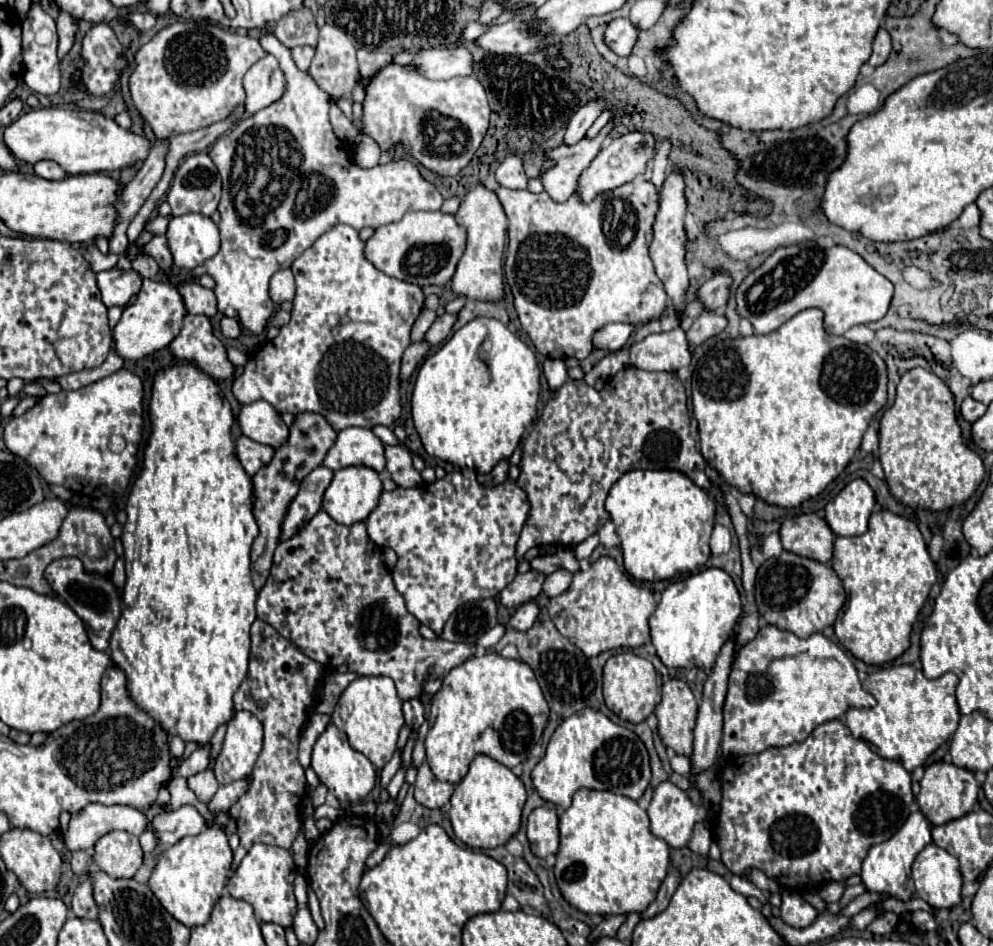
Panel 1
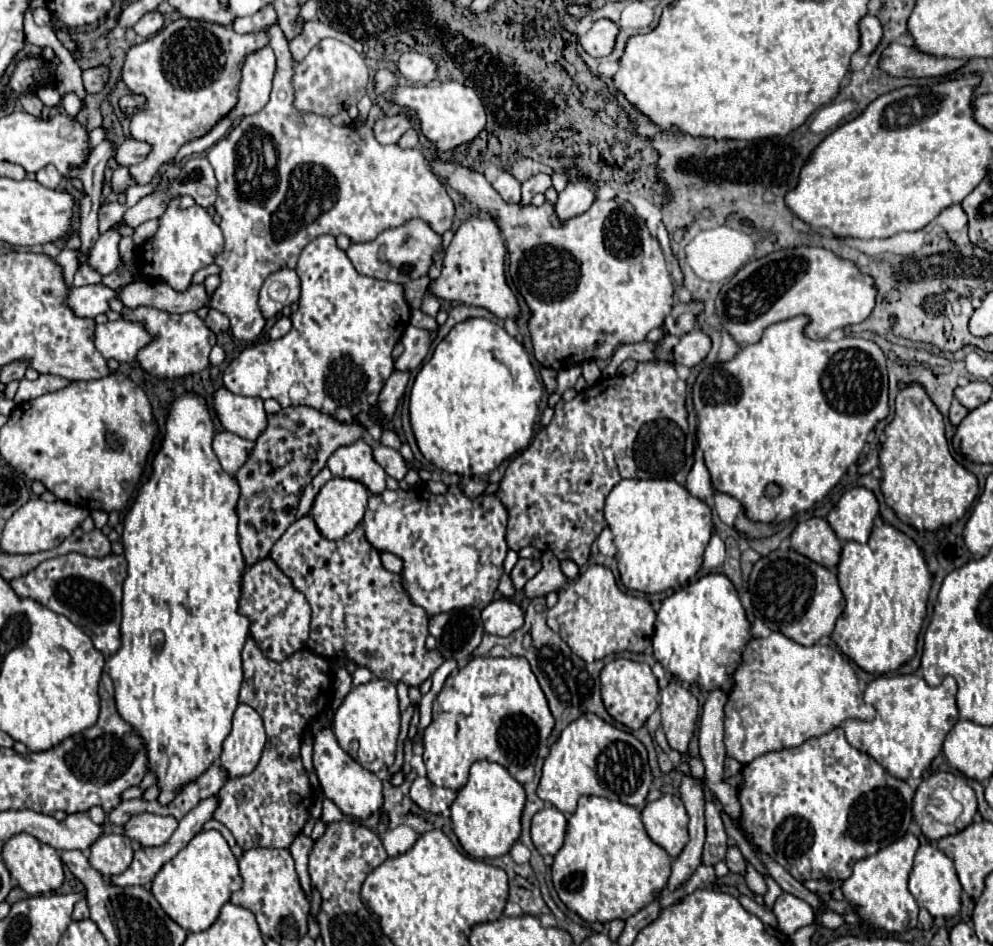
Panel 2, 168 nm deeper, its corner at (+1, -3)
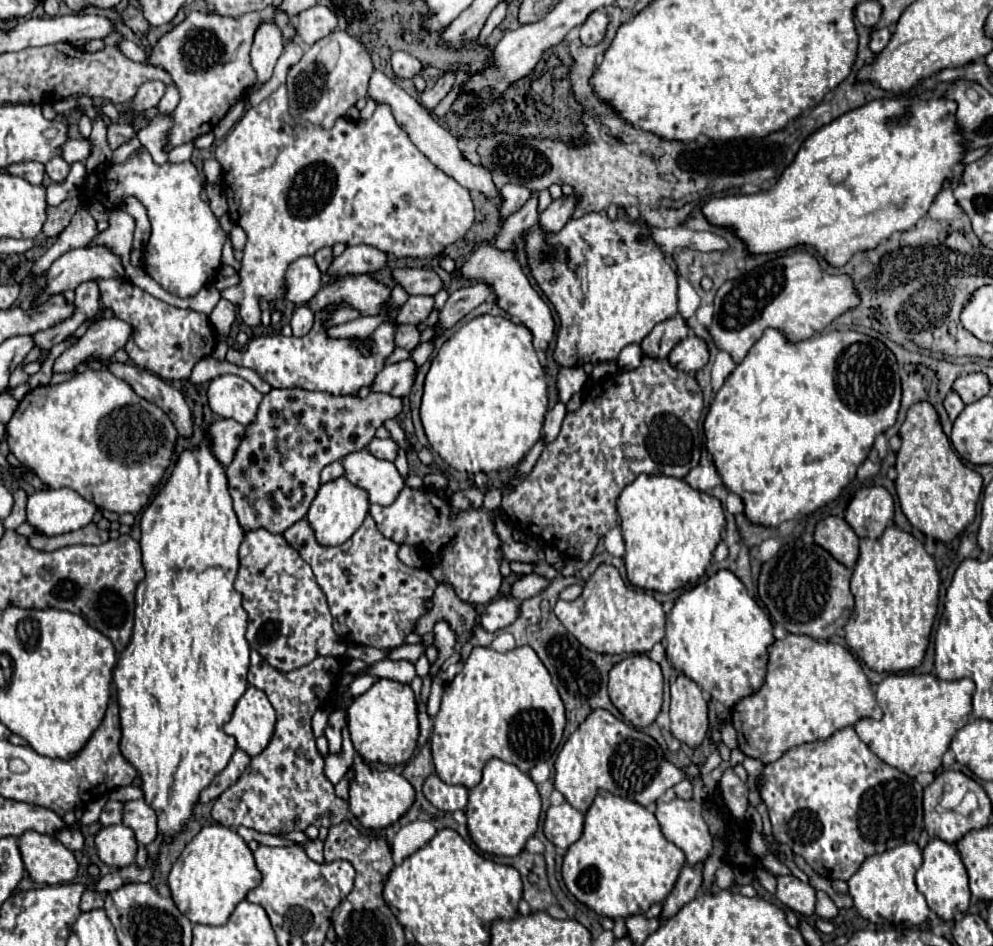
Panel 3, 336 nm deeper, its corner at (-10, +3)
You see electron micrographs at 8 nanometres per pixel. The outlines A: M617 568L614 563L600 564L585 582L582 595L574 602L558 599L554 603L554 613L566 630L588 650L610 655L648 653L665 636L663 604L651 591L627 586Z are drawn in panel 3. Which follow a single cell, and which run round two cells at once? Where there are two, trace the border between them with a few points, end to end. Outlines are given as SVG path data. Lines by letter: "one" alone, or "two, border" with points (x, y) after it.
A: one

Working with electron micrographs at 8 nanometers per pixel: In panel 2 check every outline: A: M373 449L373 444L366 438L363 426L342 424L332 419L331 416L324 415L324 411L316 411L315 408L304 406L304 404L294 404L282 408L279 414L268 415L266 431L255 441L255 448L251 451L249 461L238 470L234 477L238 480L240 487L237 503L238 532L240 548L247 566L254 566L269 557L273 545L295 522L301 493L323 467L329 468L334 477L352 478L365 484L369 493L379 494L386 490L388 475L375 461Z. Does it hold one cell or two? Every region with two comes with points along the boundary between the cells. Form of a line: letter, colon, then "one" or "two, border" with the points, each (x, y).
A: two, border (365, 438), (359, 437), (350, 443), (341, 445), (326, 460), (326, 466)

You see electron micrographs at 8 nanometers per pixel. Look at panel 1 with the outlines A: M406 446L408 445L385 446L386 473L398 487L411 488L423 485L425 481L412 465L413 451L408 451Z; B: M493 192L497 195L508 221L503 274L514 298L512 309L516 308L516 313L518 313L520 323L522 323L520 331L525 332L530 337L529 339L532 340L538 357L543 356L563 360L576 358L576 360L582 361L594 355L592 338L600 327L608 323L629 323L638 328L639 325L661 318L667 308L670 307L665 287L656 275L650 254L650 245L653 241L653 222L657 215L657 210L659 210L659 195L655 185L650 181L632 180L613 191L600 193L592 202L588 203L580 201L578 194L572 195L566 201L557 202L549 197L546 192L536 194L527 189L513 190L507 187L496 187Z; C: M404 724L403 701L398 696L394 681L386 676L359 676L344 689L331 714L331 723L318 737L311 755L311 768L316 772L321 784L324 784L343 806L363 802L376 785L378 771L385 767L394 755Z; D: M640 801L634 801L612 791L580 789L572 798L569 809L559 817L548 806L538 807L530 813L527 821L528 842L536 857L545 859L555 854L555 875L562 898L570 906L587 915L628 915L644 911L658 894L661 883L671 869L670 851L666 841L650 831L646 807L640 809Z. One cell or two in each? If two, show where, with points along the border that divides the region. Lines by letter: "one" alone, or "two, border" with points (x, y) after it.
A: one
B: one
C: two, border (331, 723), (347, 736), (349, 744), (355, 750), (361, 752), (377, 771)
D: two, border (559, 817), (558, 847), (555, 854)

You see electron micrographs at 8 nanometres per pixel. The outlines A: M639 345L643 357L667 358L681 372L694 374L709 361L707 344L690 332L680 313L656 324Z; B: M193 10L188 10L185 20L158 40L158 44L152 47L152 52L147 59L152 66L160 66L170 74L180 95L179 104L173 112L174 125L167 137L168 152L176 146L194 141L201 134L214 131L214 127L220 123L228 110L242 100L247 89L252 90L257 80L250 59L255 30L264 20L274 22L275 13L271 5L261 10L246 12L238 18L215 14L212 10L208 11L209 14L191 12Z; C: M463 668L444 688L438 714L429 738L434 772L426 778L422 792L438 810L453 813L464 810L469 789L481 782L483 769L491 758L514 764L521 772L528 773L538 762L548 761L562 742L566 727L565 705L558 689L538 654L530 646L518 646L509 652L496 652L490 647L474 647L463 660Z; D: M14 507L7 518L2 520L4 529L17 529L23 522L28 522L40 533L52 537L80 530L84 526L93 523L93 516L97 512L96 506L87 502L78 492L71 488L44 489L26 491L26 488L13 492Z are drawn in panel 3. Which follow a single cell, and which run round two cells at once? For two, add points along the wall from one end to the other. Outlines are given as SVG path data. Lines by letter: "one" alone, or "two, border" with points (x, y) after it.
A: two, border (690, 332), (667, 354), (667, 357)
B: one
C: two, border (434, 771), (446, 783), (463, 785), (468, 789)
D: two, border (28, 492), (26, 495), (27, 520)

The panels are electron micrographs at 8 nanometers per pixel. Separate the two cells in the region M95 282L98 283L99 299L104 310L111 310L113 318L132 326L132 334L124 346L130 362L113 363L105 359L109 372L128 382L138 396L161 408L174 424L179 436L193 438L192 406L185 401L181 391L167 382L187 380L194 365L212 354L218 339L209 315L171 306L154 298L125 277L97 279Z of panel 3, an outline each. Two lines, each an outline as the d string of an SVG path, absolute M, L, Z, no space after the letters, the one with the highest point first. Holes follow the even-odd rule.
M125 277L97 279L99 299L105 311L111 310L113 318L132 326L124 351L129 361L143 370L149 370L163 381L187 380L194 365L210 356L218 341L209 315L192 309L167 304L142 290Z
M109 359L104 361L109 372L128 382L138 396L161 408L174 424L179 436L193 438L192 406L185 401L181 391L131 362L122 364L109 362Z

